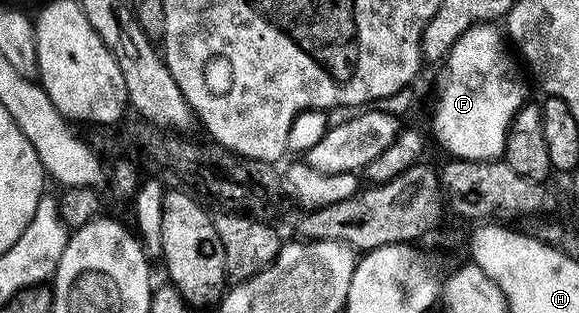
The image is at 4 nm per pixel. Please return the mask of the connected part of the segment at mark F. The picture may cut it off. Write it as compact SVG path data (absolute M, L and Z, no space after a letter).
M479 23L467 29L467 33L457 38L440 68L437 100L433 103L433 135L450 151L450 156L459 159L501 159L505 154L505 138L511 121L517 110L527 102L525 87L520 83L521 75L517 72L518 60L513 60L505 52L506 40L503 35L501 40L495 28L493 23Z

